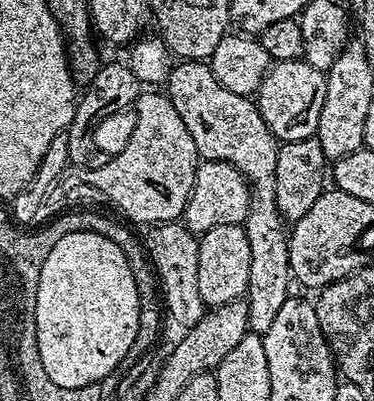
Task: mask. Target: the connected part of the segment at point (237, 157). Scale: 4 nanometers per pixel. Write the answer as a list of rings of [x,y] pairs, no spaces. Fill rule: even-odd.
[[[182,61],[177,65],[171,66],[170,78],[164,84],[165,94],[169,95],[172,105],[176,105],[176,113],[180,113],[180,121],[184,121],[185,127],[188,128],[188,133],[192,133],[192,141],[196,141],[196,149],[198,150],[199,160],[205,161],[220,161],[232,165],[242,176],[246,178],[246,182],[250,184],[252,190],[250,192],[250,212],[246,214],[245,229],[248,237],[248,249],[252,249],[252,265],[250,266],[250,285],[248,288],[248,304],[250,311],[249,330],[254,333],[265,332],[272,321],[276,318],[276,313],[291,294],[290,283],[292,284],[292,272],[290,270],[290,241],[288,238],[288,223],[281,211],[278,210],[276,203],[276,157],[278,156],[279,140],[275,139],[274,135],[268,129],[268,125],[264,121],[262,114],[258,112],[258,104],[253,98],[241,95],[240,93],[232,93],[232,89],[224,89],[224,85],[220,85],[220,81],[216,81],[216,77],[212,73],[209,62],[206,61]]]

